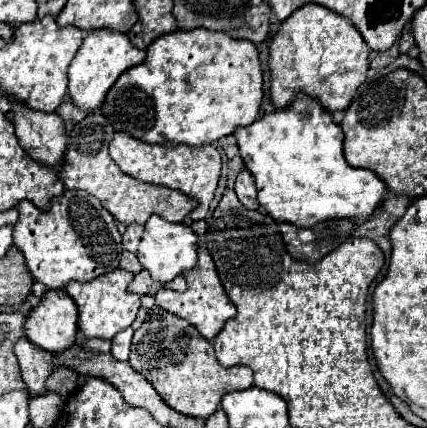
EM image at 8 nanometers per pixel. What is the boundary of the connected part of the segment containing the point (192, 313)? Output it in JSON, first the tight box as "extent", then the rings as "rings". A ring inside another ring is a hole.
{"extent":[155,242,235,340],"rings":[[[199,242],[199,260],[197,260],[197,266],[193,270],[187,270],[187,272],[181,272],[181,276],[187,280],[187,290],[185,292],[175,292],[175,290],[167,290],[167,288],[161,288],[157,294],[155,294],[155,302],[157,306],[161,306],[163,310],[167,312],[173,312],[185,320],[189,320],[191,324],[197,326],[197,330],[201,332],[203,338],[211,340],[221,328],[223,324],[235,316],[235,306],[233,302],[227,298],[221,282],[219,282],[219,276],[217,276],[217,270],[215,270],[215,264],[211,260],[211,256],[207,254],[207,250],[201,246]]]}

